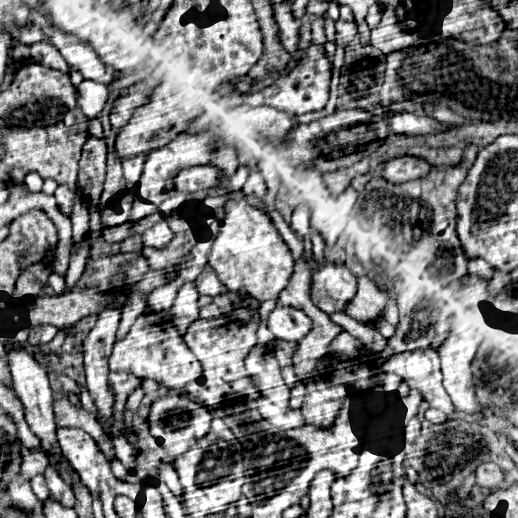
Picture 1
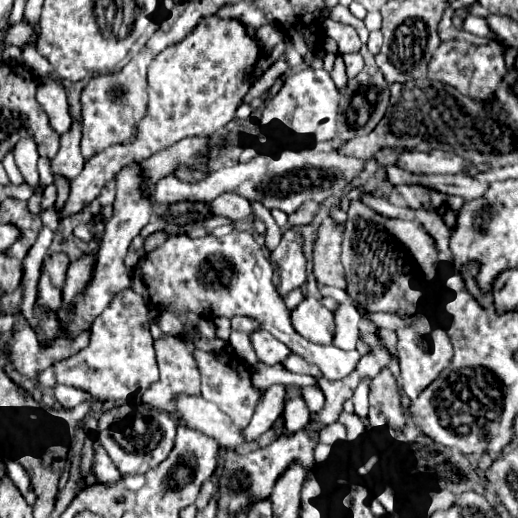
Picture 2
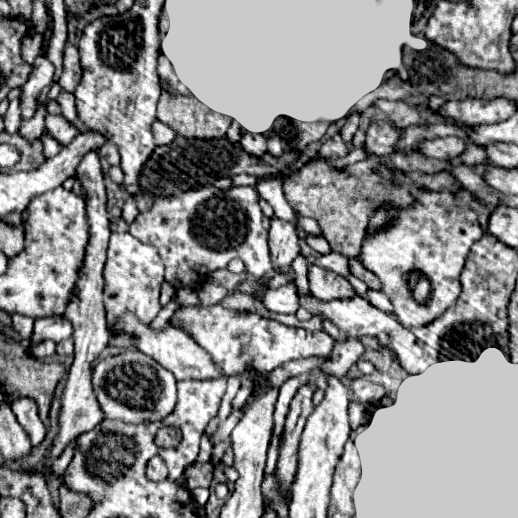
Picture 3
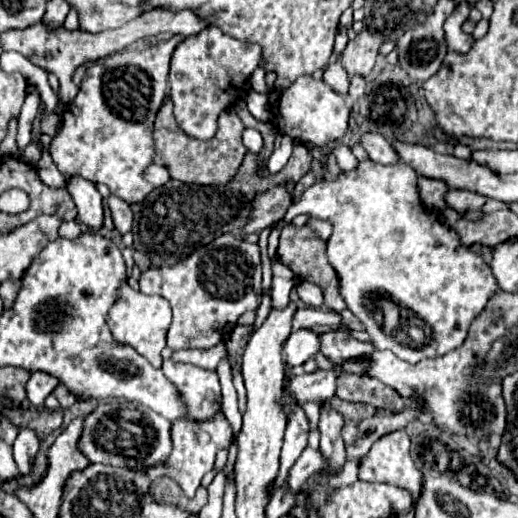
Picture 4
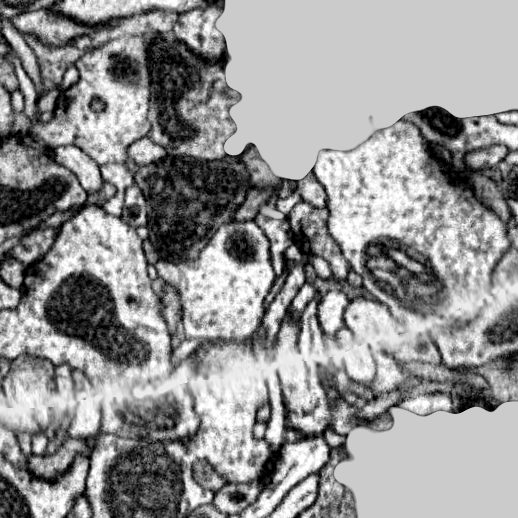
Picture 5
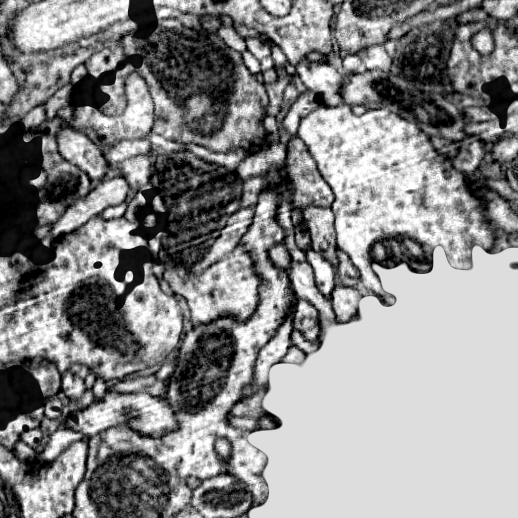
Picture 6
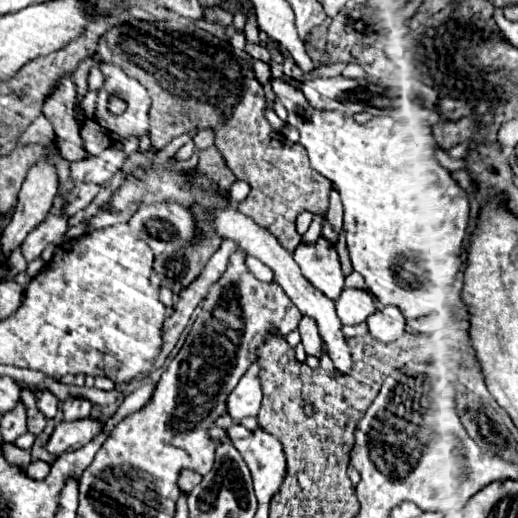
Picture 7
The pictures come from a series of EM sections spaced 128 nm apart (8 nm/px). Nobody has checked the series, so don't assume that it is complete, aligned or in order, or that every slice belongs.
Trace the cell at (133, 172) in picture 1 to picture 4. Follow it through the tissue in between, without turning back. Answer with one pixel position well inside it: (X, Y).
(122, 214)

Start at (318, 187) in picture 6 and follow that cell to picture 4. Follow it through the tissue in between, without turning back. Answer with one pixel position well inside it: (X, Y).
(324, 227)

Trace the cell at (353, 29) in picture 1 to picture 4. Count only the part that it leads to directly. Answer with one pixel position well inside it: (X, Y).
(337, 76)

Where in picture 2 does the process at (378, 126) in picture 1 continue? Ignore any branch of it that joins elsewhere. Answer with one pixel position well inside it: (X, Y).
(283, 181)

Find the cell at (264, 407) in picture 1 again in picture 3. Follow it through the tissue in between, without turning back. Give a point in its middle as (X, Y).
(175, 351)

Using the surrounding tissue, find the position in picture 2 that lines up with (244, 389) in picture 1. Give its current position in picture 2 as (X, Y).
(206, 406)

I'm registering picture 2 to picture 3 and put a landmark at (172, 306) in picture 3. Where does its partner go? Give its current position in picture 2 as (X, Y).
(170, 354)

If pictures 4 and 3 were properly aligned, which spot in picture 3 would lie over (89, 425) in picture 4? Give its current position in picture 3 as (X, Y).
(88, 376)

